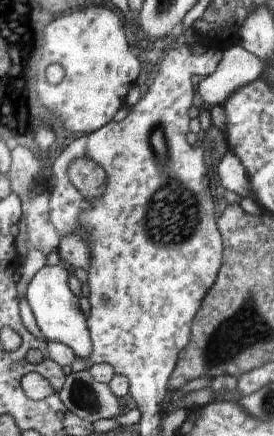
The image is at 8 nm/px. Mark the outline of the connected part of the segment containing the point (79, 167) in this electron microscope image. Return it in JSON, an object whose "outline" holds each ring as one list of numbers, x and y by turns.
{"outline":[[88,158,73,160,67,168,67,176,87,200,97,200,107,188,106,172,100,164]]}

